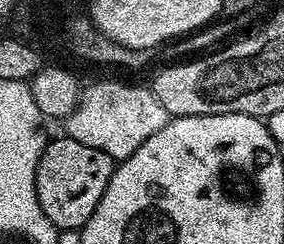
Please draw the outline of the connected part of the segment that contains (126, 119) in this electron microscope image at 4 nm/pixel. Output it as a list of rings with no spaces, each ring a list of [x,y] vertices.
[[[95,82],[79,95],[78,108],[65,119],[66,137],[81,140],[89,148],[101,148],[113,160],[133,156],[153,132],[161,132],[169,120],[168,112],[161,108],[161,100],[146,85],[130,86],[127,82]]]

